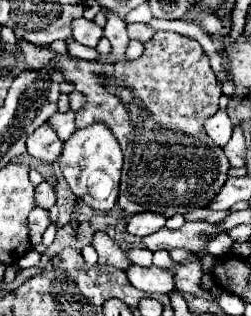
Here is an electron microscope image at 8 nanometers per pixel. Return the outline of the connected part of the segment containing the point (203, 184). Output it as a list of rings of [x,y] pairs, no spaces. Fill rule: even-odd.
[[[157,32],[145,44],[145,52],[141,58],[117,64],[107,64],[99,60],[79,60],[71,54],[55,54],[49,48],[39,48],[25,40],[19,40],[17,44],[25,60],[25,70],[59,68],[65,80],[71,82],[75,90],[85,96],[83,108],[75,112],[75,128],[85,128],[95,122],[101,122],[115,134],[125,156],[121,192],[117,202],[121,210],[125,210],[127,214],[159,212],[161,216],[171,218],[175,214],[187,214],[195,208],[207,206],[213,196],[223,188],[231,164],[223,154],[223,148],[219,148],[203,128],[205,120],[219,110],[221,84],[215,78],[209,58],[199,42],[175,32]]]

